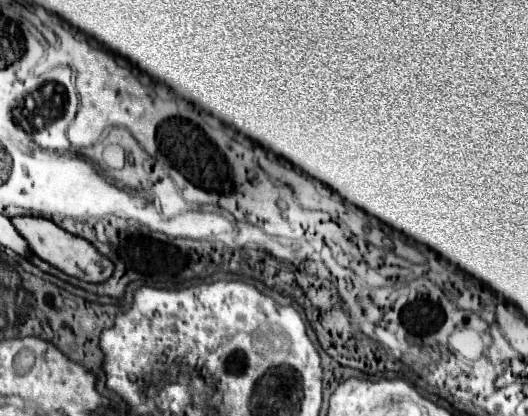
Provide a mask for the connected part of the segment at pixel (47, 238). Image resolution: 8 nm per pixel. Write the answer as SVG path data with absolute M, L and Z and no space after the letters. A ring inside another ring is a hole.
M14 217L12 223L20 231L20 235L28 241L32 251L36 251L36 255L40 259L48 261L50 265L64 271L66 275L76 277L76 279L86 281L86 283L104 283L112 277L112 271L114 271L112 261L108 257L100 255L96 251L96 247L92 243L88 243L86 239L64 231L58 225L54 225L52 221L42 219L42 217Z

